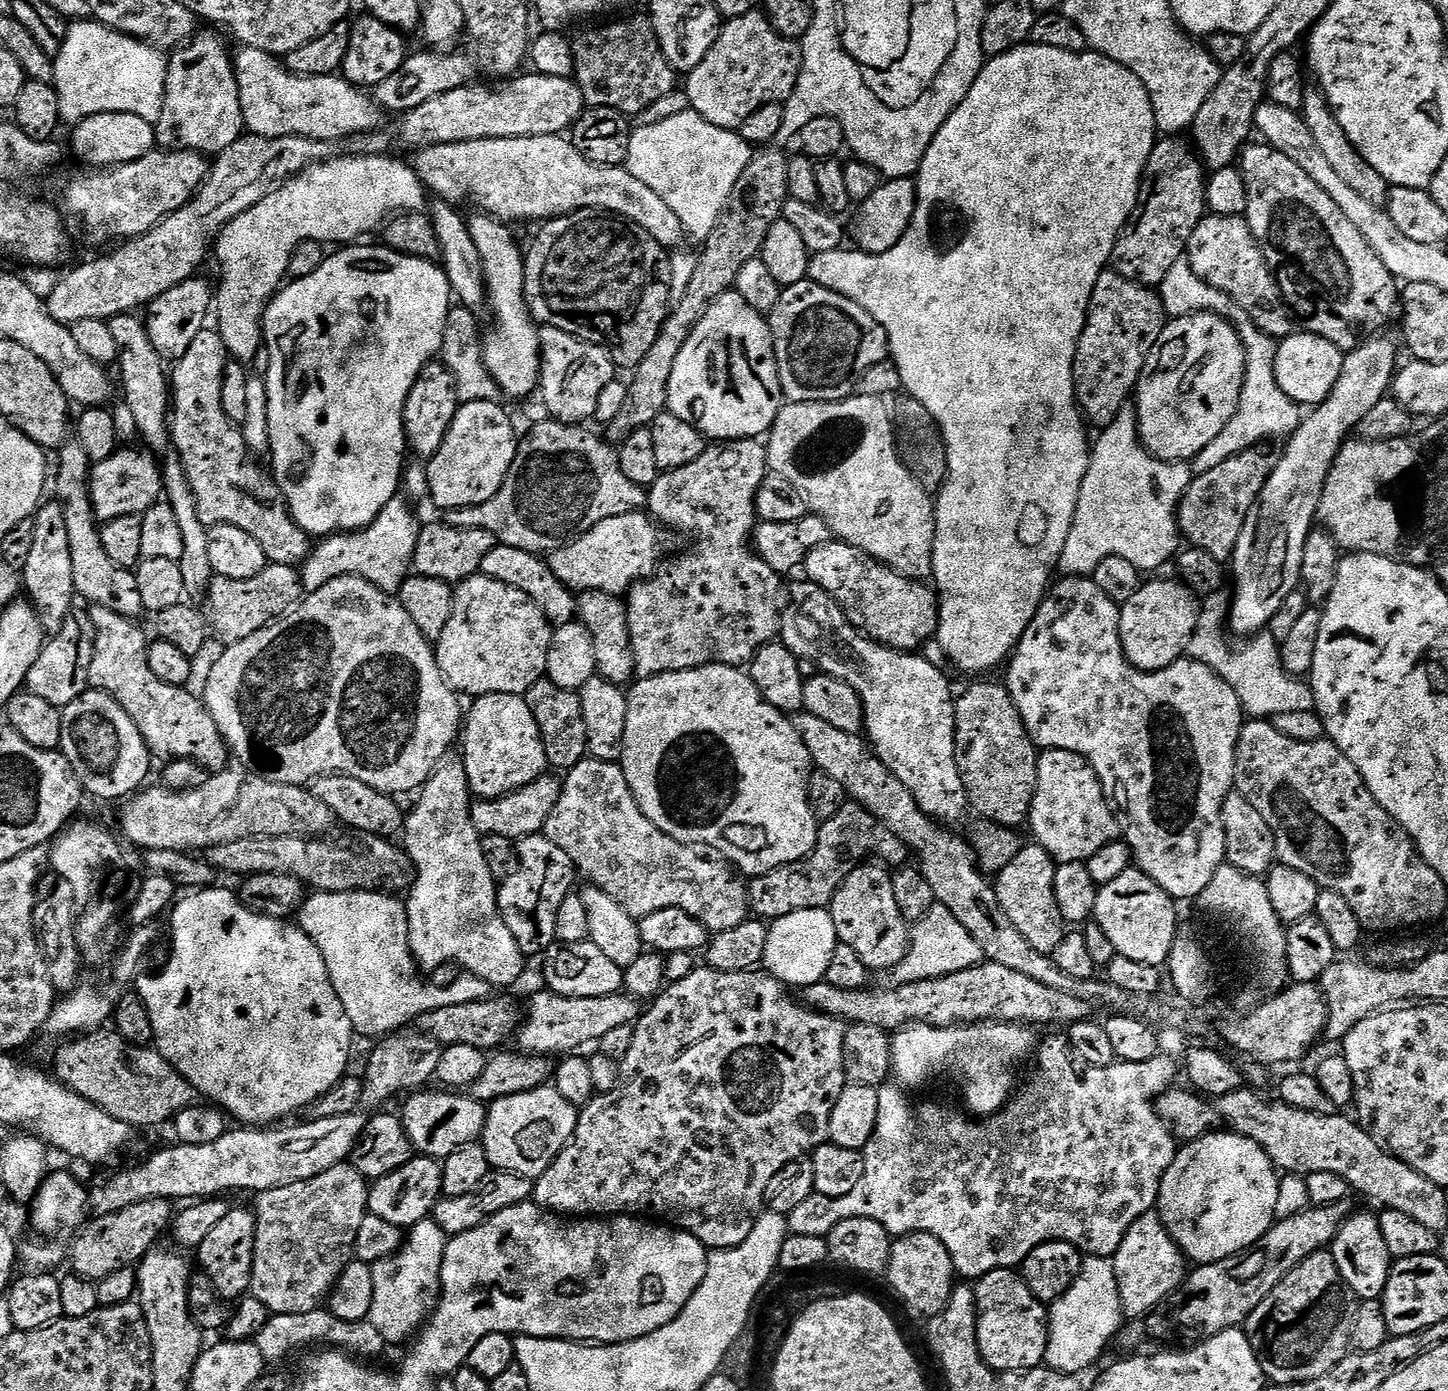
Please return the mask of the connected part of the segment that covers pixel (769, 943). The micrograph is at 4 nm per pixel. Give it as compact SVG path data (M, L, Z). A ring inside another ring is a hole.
M828 908L798 910L768 924L763 967L775 980L781 980L793 989L803 990L824 980L826 966L830 966L837 943L832 914Z

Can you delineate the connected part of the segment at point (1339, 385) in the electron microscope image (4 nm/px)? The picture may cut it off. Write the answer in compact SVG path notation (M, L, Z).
M1384 334L1365 339L1345 355L1334 390L1287 437L1288 445L1282 448L1280 461L1246 518L1230 561L1230 580L1236 583L1236 589L1230 592L1230 628L1237 632L1237 637L1263 633L1282 602L1301 587L1302 550L1306 550L1306 538L1314 530L1330 466L1345 440L1359 429L1362 418L1389 395L1397 371L1395 342L1387 340Z

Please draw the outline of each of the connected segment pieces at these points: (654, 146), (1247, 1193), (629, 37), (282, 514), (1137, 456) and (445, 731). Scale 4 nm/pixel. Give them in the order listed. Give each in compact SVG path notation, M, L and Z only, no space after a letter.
M692 109L676 114L673 118L663 119L654 126L639 125L631 134L630 146L627 148L627 158L624 166L628 172L640 182L654 190L684 226L685 233L698 242L703 242L713 233L717 222L728 205L730 194L737 185L746 166L755 155L753 145L748 144L740 136L739 131L714 126L706 122L700 114Z
M1231 1130L1212 1132L1198 1138L1193 1144L1185 1144L1176 1153L1172 1165L1160 1180L1158 1211L1160 1220L1174 1238L1185 1257L1197 1265L1213 1264L1222 1258L1236 1256L1258 1241L1272 1228L1277 1219L1278 1186L1280 1176L1267 1154L1245 1136Z
M647 15L584 32L572 40L572 49L576 63L574 79L588 108L613 108L636 118L646 106L654 106L658 98L677 91L678 73L666 62L666 54L662 54L662 46Z
M205 330L190 342L190 350L182 354L182 358L175 361L170 372L170 427L175 447L184 461L184 469L190 482L190 490L196 499L198 518L205 528L210 529L219 524L238 526L238 530L246 530L246 534L256 539L266 550L269 564L281 564L296 568L303 565L313 551L314 540L302 526L294 522L288 513L288 503L276 485L275 479L267 471L263 472L256 464L244 464L250 459L250 453L244 433L222 410L222 378L230 357L226 346L222 342L219 331Z
M1125 406L1123 410L1095 437L1091 445L1090 466L1078 494L1078 506L1070 526L1070 538L1062 550L1058 568L1064 576L1091 577L1092 571L1102 558L1117 556L1126 558L1141 573L1151 574L1156 567L1177 555L1182 544L1180 525L1176 522L1176 510L1180 499L1192 481L1192 469L1187 463L1170 460L1155 460L1140 442L1138 418L1135 407Z
M346 576L336 578L323 586L322 590L307 593L300 603L286 616L280 617L274 624L258 630L258 634L250 634L237 644L227 645L224 653L216 660L216 665L208 672L208 681L204 684L202 699L210 710L222 738L228 744L229 753L241 760L245 769L257 772L270 782L279 784L311 785L318 776L349 776L358 778L358 782L366 782L379 792L399 797L400 792L412 792L423 788L428 777L436 771L441 760L449 755L452 743L457 743L462 732L462 708L457 693L440 673L433 645L424 637L422 630L414 626L410 614L406 614L406 606L395 595L384 593L378 586L372 585L366 578Z

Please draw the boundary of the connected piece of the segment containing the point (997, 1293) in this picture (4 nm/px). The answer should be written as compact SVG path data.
M999 1268L980 1277L979 1280L975 1281L974 1287L976 1290L976 1340L980 1343L980 1353L983 1354L986 1363L992 1367L993 1372L997 1374L1019 1374L1029 1372L1032 1368L1041 1367L1048 1359L1048 1318L1050 1312L1046 1305L1032 1293L1030 1286L1026 1286L1023 1275L1011 1268Z

